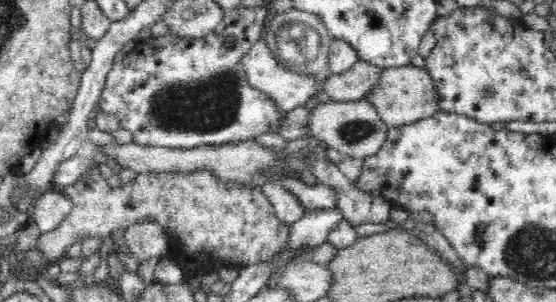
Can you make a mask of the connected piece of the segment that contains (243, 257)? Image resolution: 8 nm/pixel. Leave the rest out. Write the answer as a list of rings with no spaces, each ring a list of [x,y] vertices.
[[[91,164],[88,168],[82,178],[61,190],[72,201],[68,216],[53,230],[40,231],[36,239],[34,250],[40,253],[44,265],[58,262],[67,256],[70,246],[85,238],[104,240],[120,228],[126,230],[144,221],[156,221],[162,227],[166,239],[174,247],[169,257],[182,267],[186,281],[190,276],[217,272],[218,268],[238,270],[262,261],[273,265],[284,255],[294,263],[310,261],[326,265],[338,252],[328,240],[324,240],[320,246],[291,250],[290,226],[277,217],[260,184],[228,184],[206,168],[192,173],[136,173],[134,181],[110,188],[100,168]]]

